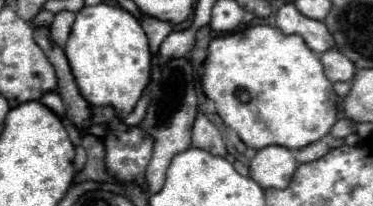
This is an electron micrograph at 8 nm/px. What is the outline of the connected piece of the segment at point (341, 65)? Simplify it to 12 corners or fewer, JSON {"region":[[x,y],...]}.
{"region":[[337,49],[321,53],[331,81],[351,81],[355,67]]}

